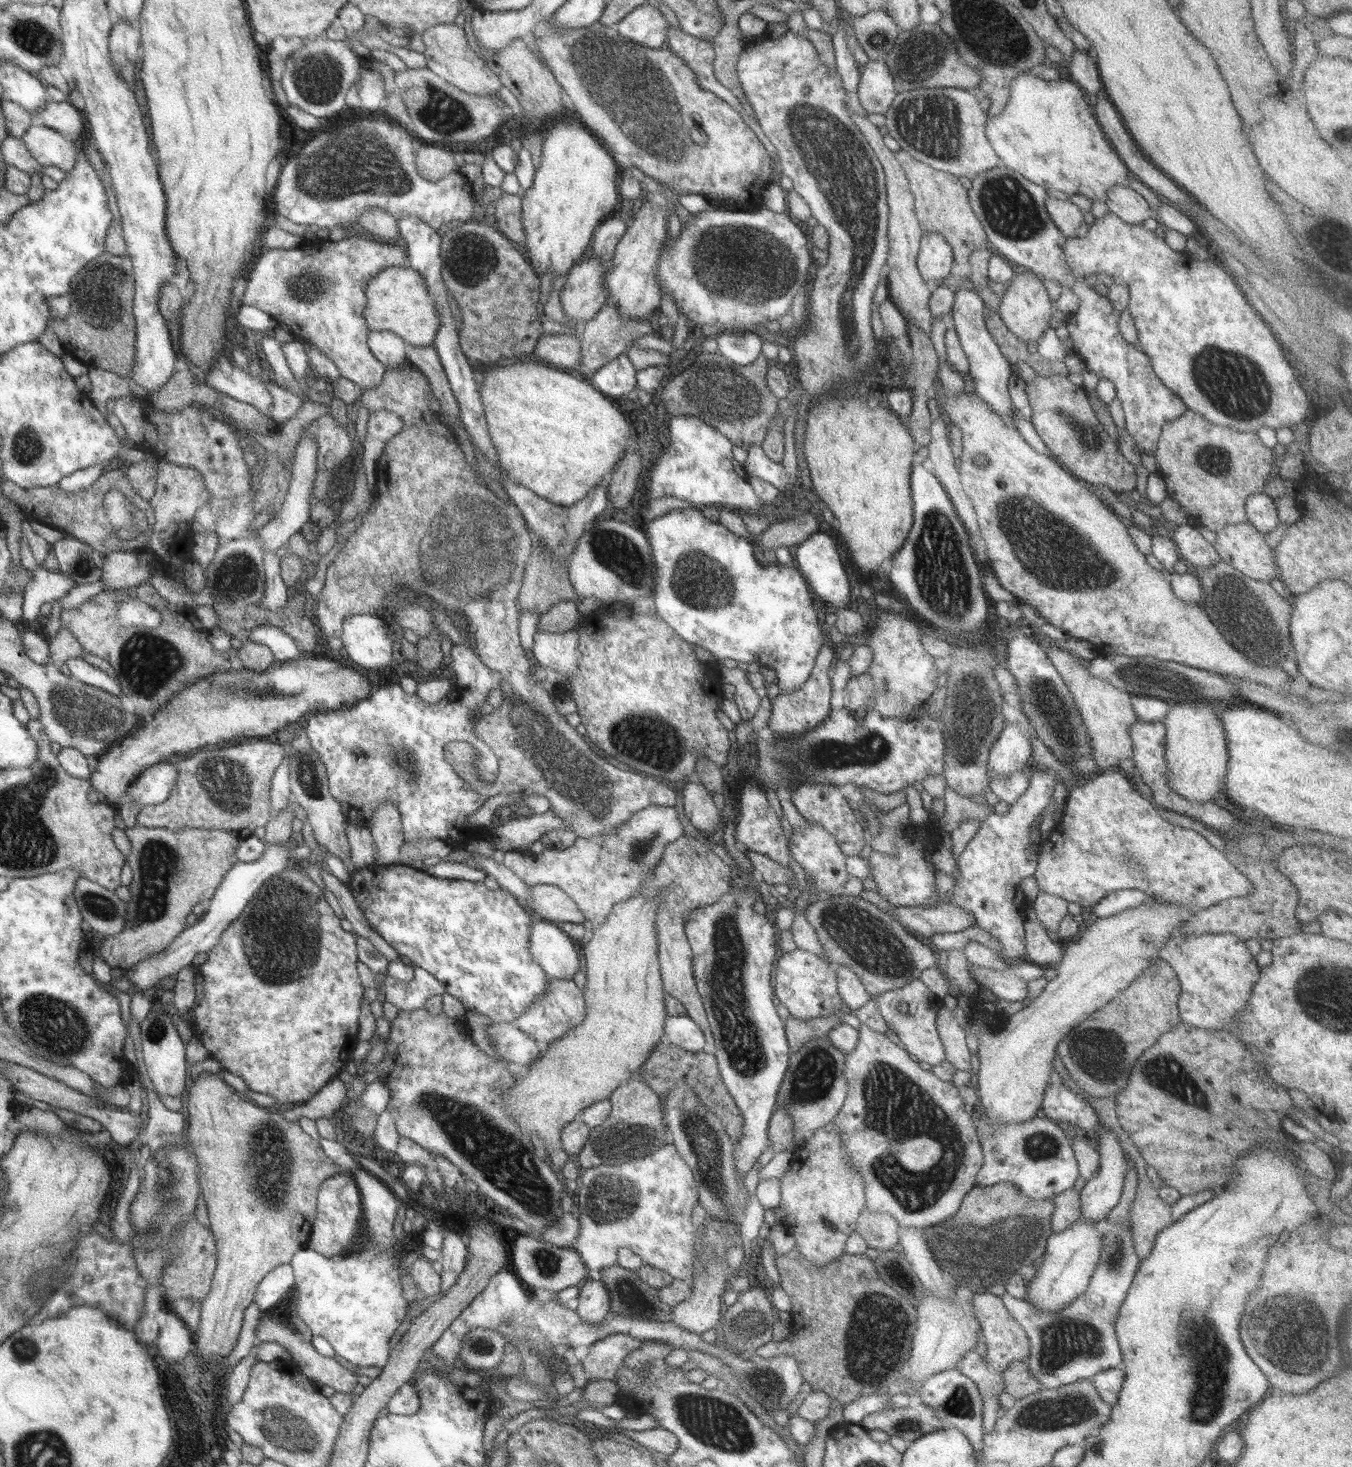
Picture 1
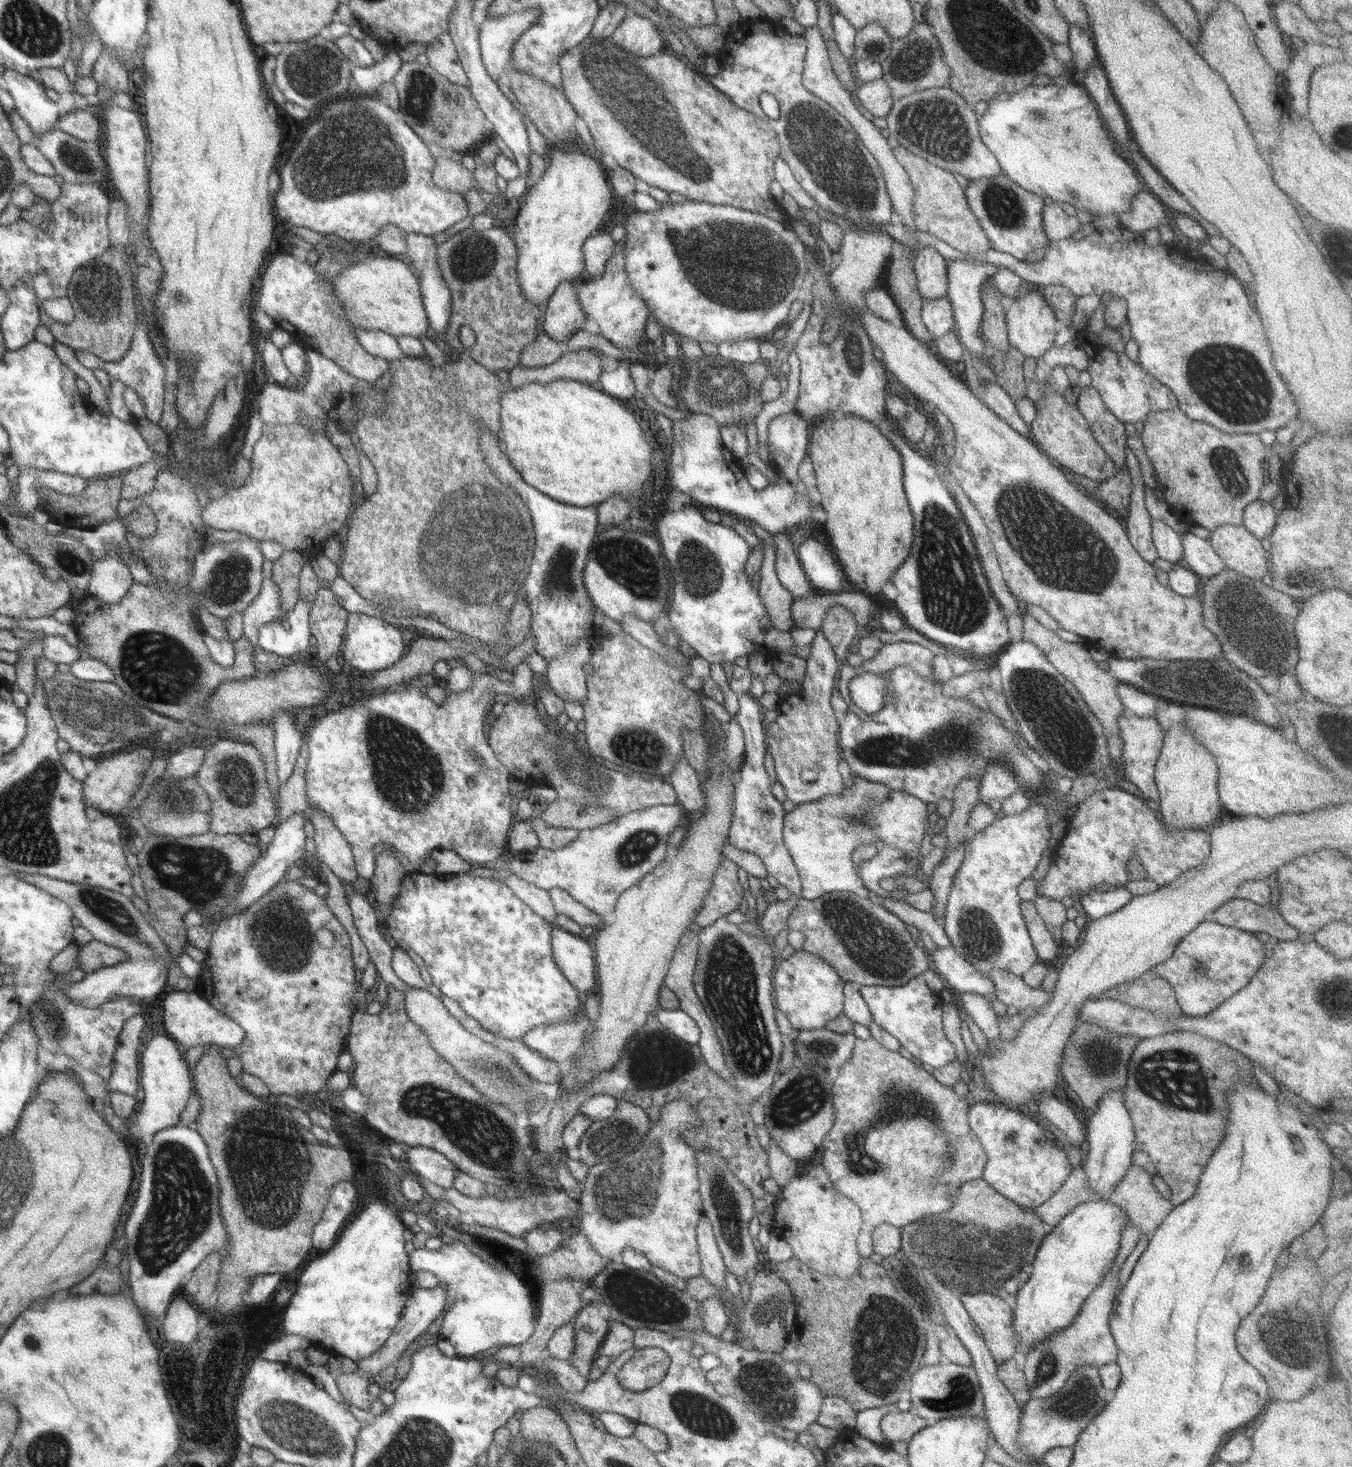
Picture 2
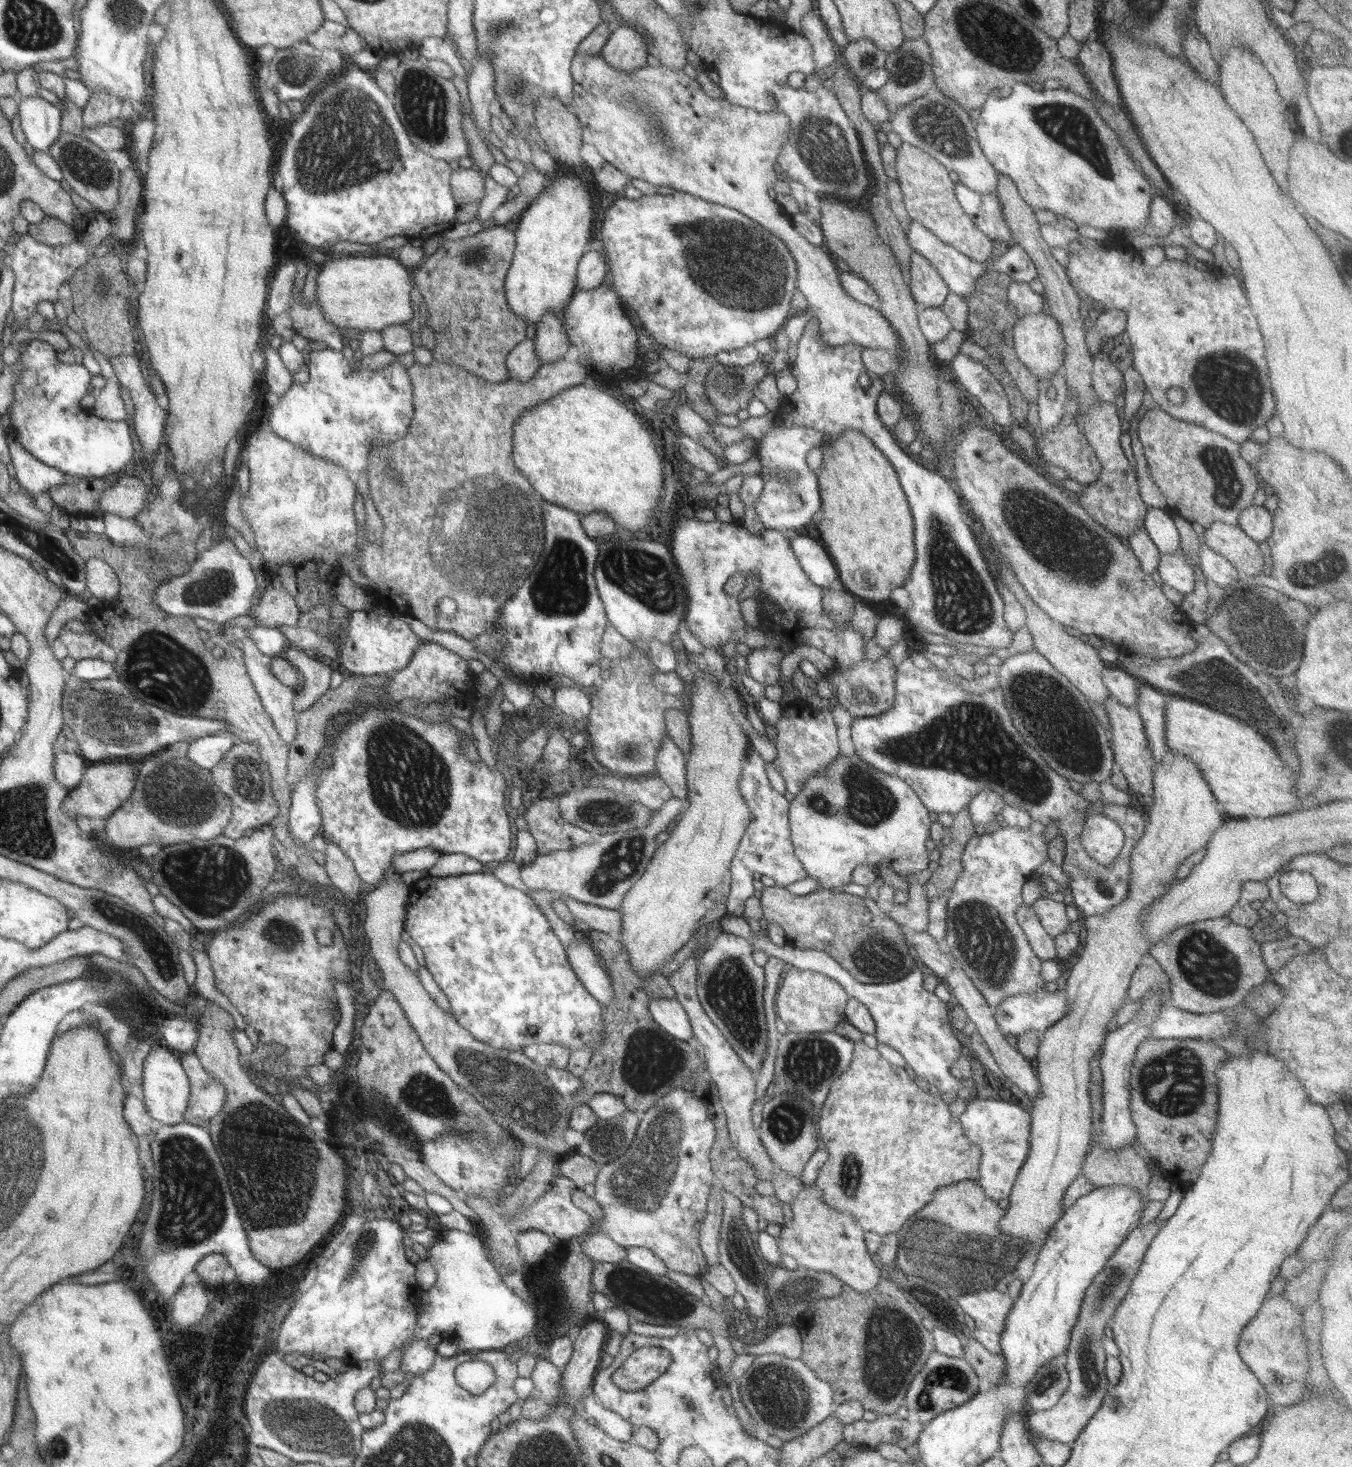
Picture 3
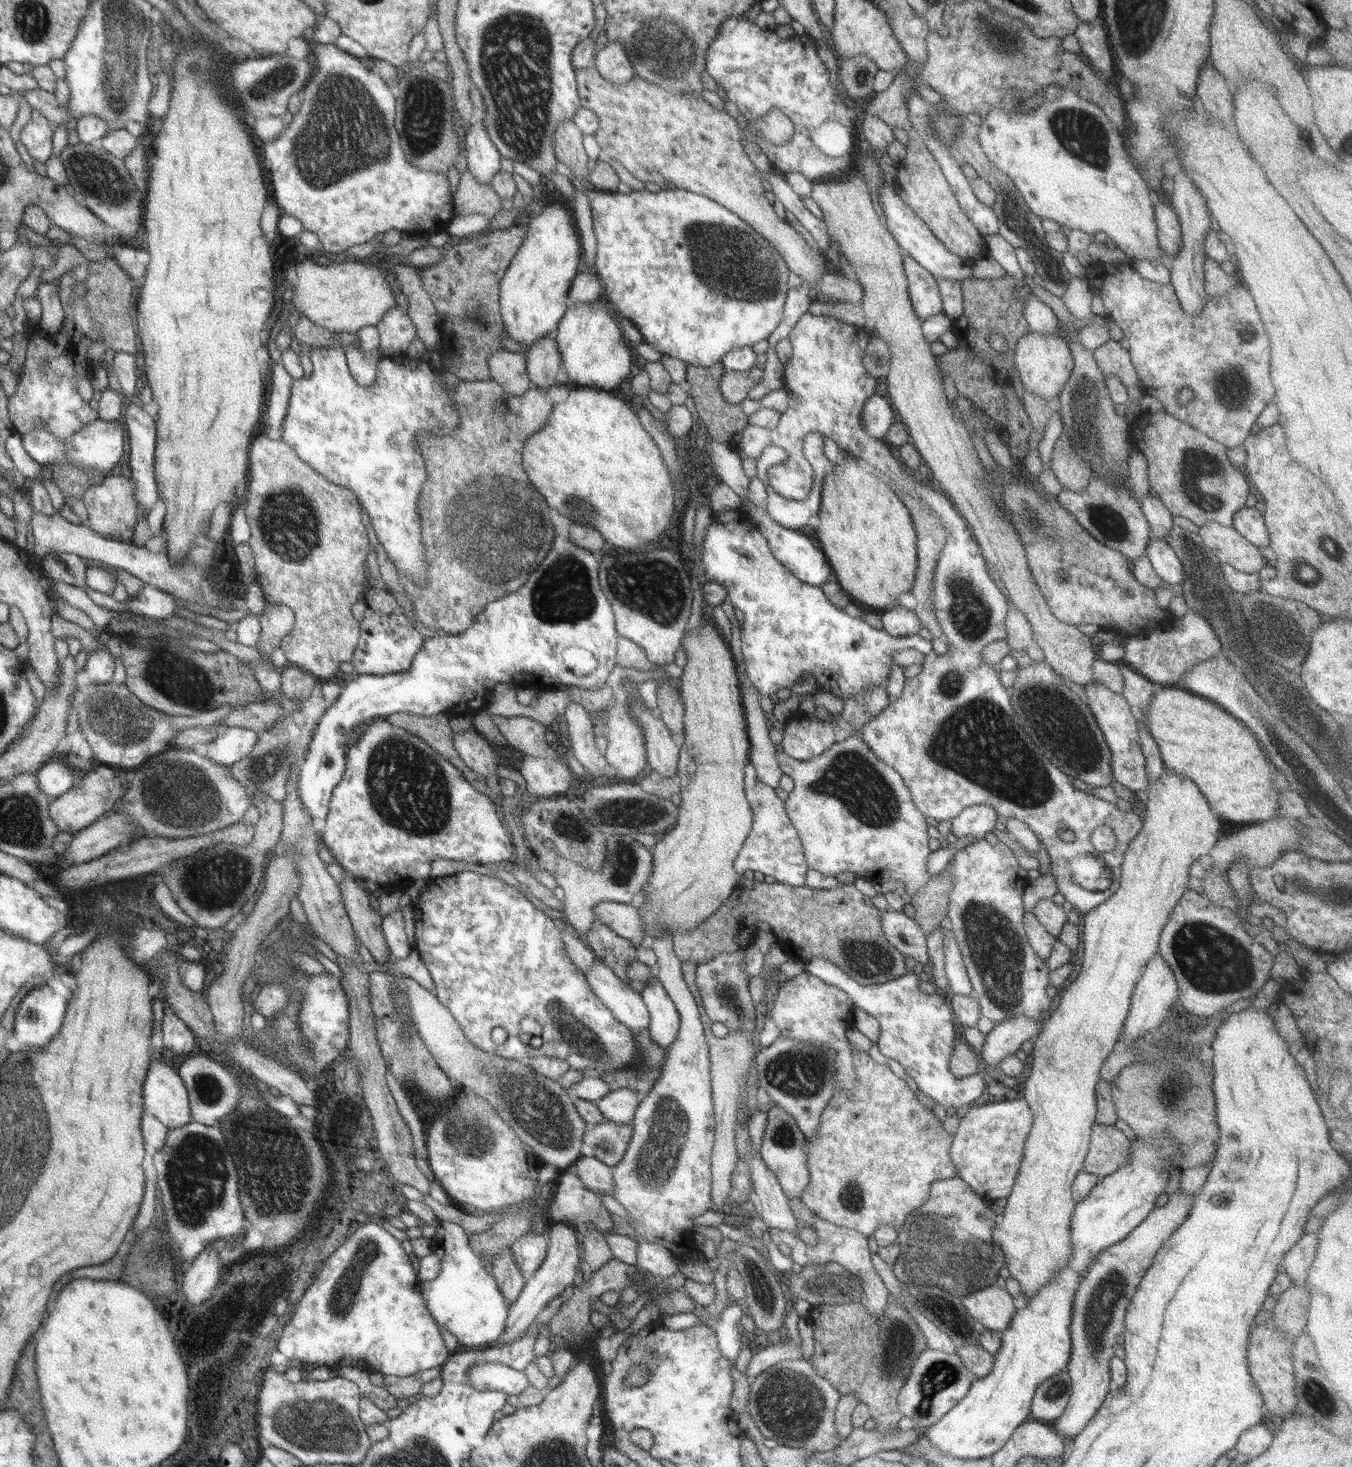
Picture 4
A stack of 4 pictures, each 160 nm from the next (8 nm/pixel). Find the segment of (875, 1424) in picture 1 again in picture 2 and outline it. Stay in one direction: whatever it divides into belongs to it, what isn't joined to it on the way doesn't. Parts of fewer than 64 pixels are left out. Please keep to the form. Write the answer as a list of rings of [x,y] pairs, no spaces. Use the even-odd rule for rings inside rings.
[[[910,1412],[888,1413],[881,1420],[881,1431],[888,1443],[909,1442],[926,1425],[926,1419],[914,1416]]]

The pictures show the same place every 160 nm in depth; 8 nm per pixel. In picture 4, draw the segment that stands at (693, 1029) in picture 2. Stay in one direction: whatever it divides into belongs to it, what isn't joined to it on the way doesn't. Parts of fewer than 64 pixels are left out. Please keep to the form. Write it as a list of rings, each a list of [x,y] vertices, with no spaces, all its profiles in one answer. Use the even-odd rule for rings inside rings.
[[[657,976],[639,991],[649,1010],[650,1024],[647,1029],[650,1039],[662,1048],[669,1048],[680,1032],[680,1017],[674,1001]]]

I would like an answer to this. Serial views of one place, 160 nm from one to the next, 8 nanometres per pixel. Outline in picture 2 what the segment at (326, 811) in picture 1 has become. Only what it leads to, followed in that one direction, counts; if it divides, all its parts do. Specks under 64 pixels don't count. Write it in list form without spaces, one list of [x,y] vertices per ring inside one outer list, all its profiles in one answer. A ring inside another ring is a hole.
[[[309,807],[308,820],[314,825],[316,855],[341,883],[354,883],[359,874],[355,869],[352,848],[347,838],[334,827],[326,813],[318,807]]]

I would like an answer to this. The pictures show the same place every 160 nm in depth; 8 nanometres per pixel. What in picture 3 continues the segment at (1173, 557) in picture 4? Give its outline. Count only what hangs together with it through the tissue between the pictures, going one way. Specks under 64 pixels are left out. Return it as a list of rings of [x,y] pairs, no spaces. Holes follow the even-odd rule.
[[[1161,554],[1157,571],[1163,583],[1186,595],[1195,587],[1195,572],[1180,554]]]

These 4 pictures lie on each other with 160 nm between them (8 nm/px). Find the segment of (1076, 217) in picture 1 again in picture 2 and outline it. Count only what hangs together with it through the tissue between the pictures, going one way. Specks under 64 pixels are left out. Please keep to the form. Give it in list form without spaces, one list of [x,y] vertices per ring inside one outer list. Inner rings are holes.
[[[1048,201],[1041,212],[1043,220],[1043,230],[1047,239],[1058,241],[1070,239],[1072,234],[1080,228],[1080,222],[1076,217],[1066,215],[1060,203]]]

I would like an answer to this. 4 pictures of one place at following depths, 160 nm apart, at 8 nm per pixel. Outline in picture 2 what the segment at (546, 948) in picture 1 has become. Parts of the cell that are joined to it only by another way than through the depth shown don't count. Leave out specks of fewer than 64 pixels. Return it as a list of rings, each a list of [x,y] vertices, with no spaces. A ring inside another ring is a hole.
[[[554,926],[552,950],[560,970],[581,993],[594,992],[597,986],[595,957],[585,936],[578,936]]]

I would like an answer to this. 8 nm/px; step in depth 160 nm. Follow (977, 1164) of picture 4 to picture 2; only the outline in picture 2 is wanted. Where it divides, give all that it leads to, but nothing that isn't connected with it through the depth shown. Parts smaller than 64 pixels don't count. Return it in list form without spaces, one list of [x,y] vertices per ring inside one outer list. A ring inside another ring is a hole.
[[[994,1101],[970,1105],[968,1122],[987,1154],[981,1176],[994,1190],[1016,1204],[1035,1209],[1064,1184],[1077,1159],[1068,1147],[1059,1144],[1058,1135],[1042,1128],[1025,1111]]]

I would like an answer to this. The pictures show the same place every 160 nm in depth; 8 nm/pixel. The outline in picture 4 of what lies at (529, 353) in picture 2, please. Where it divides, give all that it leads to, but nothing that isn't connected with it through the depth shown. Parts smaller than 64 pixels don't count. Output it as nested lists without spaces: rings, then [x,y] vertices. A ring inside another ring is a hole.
[[[505,349],[490,353],[489,365],[491,380],[501,386],[510,396],[521,396],[533,384],[527,373],[526,352],[513,352]]]

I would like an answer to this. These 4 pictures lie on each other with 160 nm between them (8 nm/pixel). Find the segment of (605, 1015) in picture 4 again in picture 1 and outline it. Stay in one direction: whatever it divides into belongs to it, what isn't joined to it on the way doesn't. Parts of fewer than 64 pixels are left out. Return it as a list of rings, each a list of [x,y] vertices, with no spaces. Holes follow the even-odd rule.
[[[376,864],[368,867],[358,868],[350,873],[350,880],[347,887],[352,892],[354,900],[359,906],[364,918],[392,948],[400,955],[407,956],[411,962],[427,970],[435,976],[444,986],[445,992],[452,994],[462,1002],[466,1010],[476,1010],[478,1014],[488,1016],[494,1024],[508,1022],[513,1024],[519,1016],[527,1012],[547,989],[547,974],[545,970],[535,961],[534,954],[530,950],[531,922],[535,916],[517,899],[507,892],[507,888],[489,890],[483,882],[470,882],[470,880],[456,880],[448,878],[436,878],[424,872],[424,869],[417,869],[410,864],[390,864],[389,866],[378,866]]]

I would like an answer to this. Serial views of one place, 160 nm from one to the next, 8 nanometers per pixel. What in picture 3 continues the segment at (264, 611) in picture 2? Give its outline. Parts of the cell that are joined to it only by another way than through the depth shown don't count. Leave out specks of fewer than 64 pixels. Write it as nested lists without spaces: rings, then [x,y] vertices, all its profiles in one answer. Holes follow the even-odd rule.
[[[230,627],[226,628],[223,633],[225,641],[230,638],[233,640],[242,641],[242,650],[245,655],[245,665],[248,667],[249,677],[253,681],[253,685],[257,689],[257,693],[261,697],[261,702],[264,704],[264,707],[269,711],[270,716],[273,718],[279,734],[284,739],[286,744],[292,744],[294,742],[294,737],[297,733],[297,721],[295,710],[293,709],[293,698],[296,693],[295,689],[290,689],[287,686],[284,686],[271,671],[271,662],[272,657],[268,657],[265,654],[262,654],[257,648],[256,643],[249,637],[247,630],[240,627]]]

